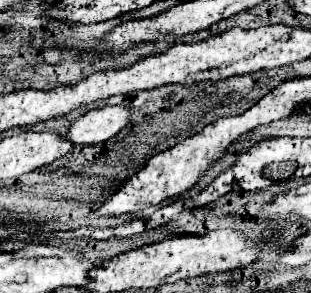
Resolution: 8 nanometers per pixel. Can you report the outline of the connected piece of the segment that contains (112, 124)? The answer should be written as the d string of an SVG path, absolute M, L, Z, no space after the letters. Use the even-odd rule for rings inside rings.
M106 105L102 109L92 109L72 123L66 137L78 145L96 145L112 139L130 123L132 109L126 105Z

